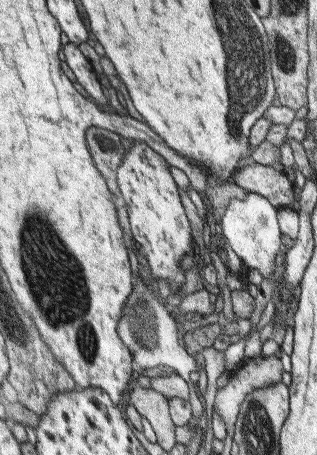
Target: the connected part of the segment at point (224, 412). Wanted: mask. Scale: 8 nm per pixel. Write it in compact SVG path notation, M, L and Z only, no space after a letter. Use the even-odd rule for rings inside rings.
M278 352L269 357L244 357L242 364L231 370L229 381L217 389L213 404L213 411L223 419L227 434L234 432L234 419L244 396L253 389L279 383L281 374Z

